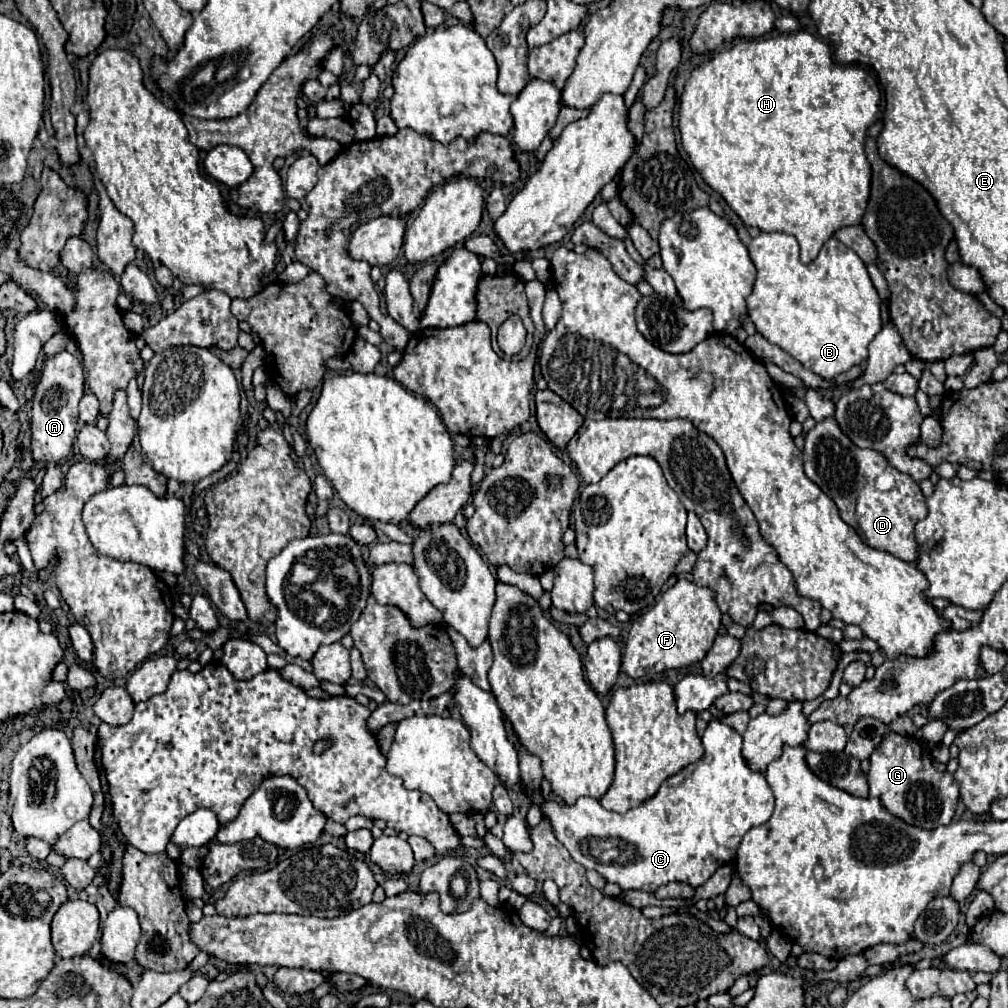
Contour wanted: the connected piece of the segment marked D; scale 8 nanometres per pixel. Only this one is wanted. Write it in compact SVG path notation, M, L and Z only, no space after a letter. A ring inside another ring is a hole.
M836 420L818 422L806 434L804 472L826 496L834 500L840 510L840 518L852 526L868 546L890 552L906 562L916 560L914 526L926 518L926 498L908 474L892 468L880 452L862 450L852 444Z

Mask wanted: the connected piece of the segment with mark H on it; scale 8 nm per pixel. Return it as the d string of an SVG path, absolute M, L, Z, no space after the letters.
M790 32L790 34L776 34L776 36L764 36L756 40L742 40L734 44L730 50L720 52L712 60L700 64L692 70L690 78L684 84L684 92L680 96L680 108L678 108L678 128L682 136L682 148L690 156L694 168L700 172L704 182L718 192L728 206L742 218L746 226L760 228L762 232L784 232L796 236L802 248L802 262L814 262L822 244L842 226L860 224L862 214L866 210L868 194L870 194L870 164L864 154L864 138L868 126L874 122L876 114L880 110L880 86L870 70L862 66L840 66L830 56L830 46L822 42L820 38L808 34L808 32Z

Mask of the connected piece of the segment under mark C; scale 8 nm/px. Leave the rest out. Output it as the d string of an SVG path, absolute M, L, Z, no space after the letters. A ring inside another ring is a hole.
M712 720L706 732L702 734L702 744L706 752L698 762L670 776L666 782L662 782L660 790L652 798L628 810L626 814L610 812L602 808L596 798L588 796L582 796L574 806L544 802L540 794L532 794L530 798L534 804L542 806L544 816L548 816L548 820L552 822L556 838L568 848L572 858L586 870L596 870L608 882L618 884L622 892L630 888L642 892L656 892L656 888L670 882L682 882L692 888L698 888L706 884L720 866L730 864L734 860L742 836L750 828L768 822L774 810L774 794L764 774L752 770L746 758L742 756L742 736L736 730L728 728L718 720Z

